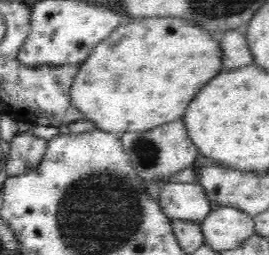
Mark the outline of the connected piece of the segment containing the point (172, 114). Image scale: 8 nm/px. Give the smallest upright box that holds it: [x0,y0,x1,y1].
[71,16,225,135]

